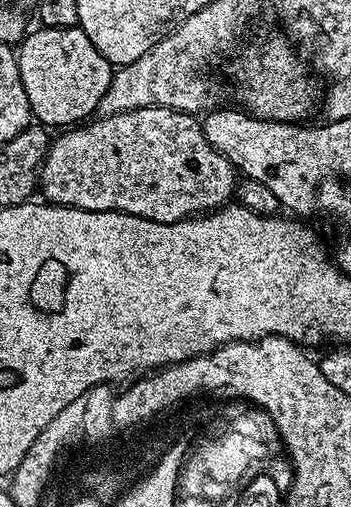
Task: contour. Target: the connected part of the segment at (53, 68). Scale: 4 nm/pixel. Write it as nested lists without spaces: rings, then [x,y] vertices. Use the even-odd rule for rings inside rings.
[[[41,27],[38,30],[38,33],[30,32],[20,42],[17,53],[17,66],[23,79],[23,87],[27,91],[29,112],[45,127],[52,127],[51,125],[76,126],[97,113],[97,104],[103,99],[113,78],[114,66],[110,65],[107,59],[103,59],[103,55],[99,55],[99,51],[95,51],[95,43],[91,43],[91,39],[87,39],[87,35],[80,27],[71,29]]]

